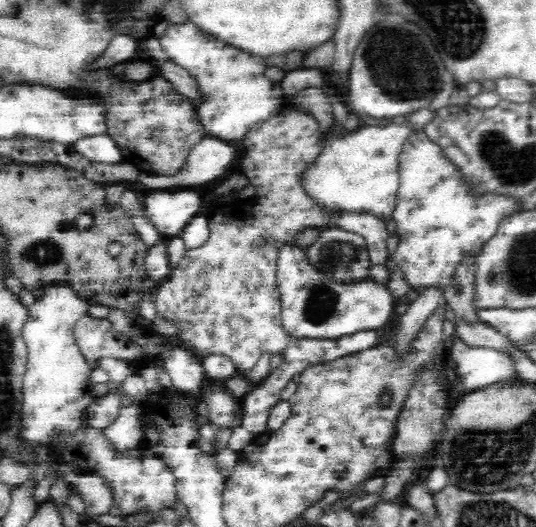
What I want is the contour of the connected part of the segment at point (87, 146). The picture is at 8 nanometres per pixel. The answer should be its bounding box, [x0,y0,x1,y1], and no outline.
[75,134,125,166]

